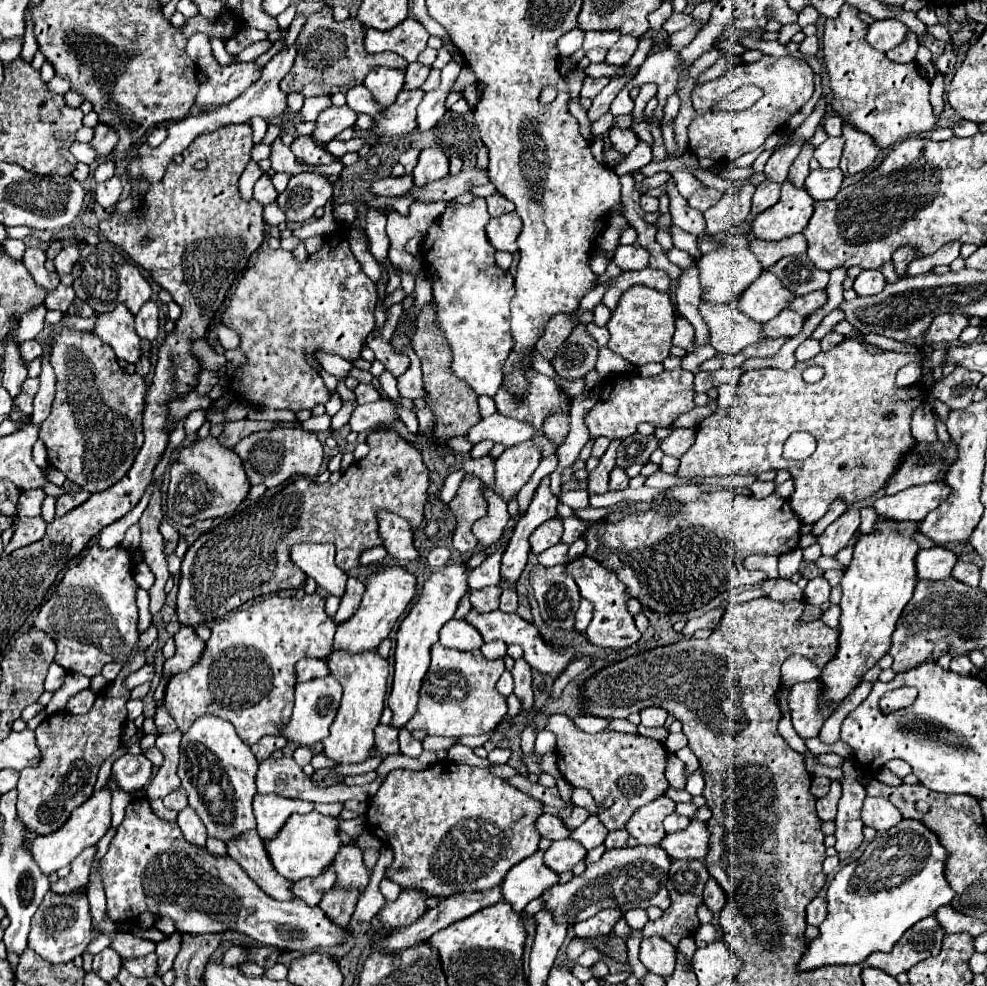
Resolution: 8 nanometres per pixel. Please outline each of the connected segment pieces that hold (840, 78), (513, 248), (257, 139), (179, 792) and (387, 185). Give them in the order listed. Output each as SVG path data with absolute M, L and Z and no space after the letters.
M845 3L837 19L827 19L825 23L823 53L835 113L861 131L873 135L879 149L891 147L901 139L933 131L937 117L933 117L933 107L929 103L929 81L917 73L915 63L893 63L881 55L881 51L869 47L865 39L867 23L857 15L859 9Z
M515 211L499 215L499 217L491 217L491 221L485 227L487 231L487 239L489 243L499 249L499 251L509 251L509 253L517 253L517 237L521 233L521 219Z
M253 117L250 120L250 124L253 130L253 142L254 144L260 144L267 131L267 122L261 117Z
M177 787L175 791L171 791L165 799L163 799L165 807L169 809L175 809L175 811L181 811L185 805L187 805L187 795L185 795L185 789L183 787Z
M401 175L401 177L387 177L387 179L379 179L371 185L371 193L375 197L399 197L405 195L409 189L413 187L413 177L411 175Z

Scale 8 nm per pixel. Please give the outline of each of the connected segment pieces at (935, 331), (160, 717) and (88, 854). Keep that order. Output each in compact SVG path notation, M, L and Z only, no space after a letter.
M945 313L937 315L931 327L925 333L925 341L933 343L949 343L959 337L959 333L969 325L969 315L965 313Z
M159 701L159 705L157 705L157 711L155 711L153 721L155 721L159 733L171 733L171 731L177 731L177 725L175 725L173 717L167 713L163 701Z
M93 847L81 851L75 857L75 861L71 863L71 873L65 879L59 879L57 883L53 883L51 889L55 893L69 893L69 891L75 891L79 887L85 887L87 879L89 879L89 869L91 869L91 863L93 863L93 855L95 855Z

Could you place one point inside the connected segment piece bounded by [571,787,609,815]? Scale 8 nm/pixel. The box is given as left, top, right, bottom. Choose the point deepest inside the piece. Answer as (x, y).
(580, 797)

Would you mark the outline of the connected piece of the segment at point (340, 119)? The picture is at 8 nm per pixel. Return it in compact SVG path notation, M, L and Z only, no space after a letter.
M347 105L343 107L329 107L325 111L321 111L321 115L317 117L317 129L315 129L315 141L325 145L329 143L337 133L341 133L347 127L353 127L357 121L357 113L353 109L349 109Z

